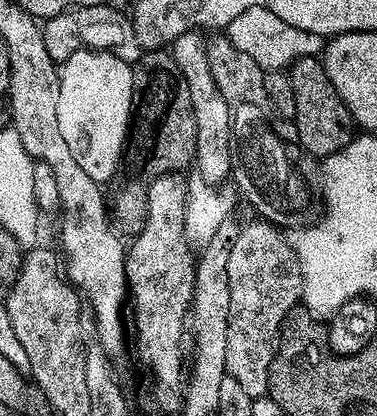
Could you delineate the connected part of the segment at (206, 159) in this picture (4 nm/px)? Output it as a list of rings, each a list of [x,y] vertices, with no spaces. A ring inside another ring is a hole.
[[[190,32],[179,36],[171,44],[171,53],[175,64],[179,64],[179,72],[183,72],[183,80],[187,80],[187,92],[191,92],[191,108],[195,111],[195,144],[197,156],[195,168],[205,180],[218,180],[225,173],[233,170],[235,157],[233,141],[233,121],[227,108],[227,100],[223,100],[223,92],[219,92],[215,84],[215,75],[211,72],[211,60],[208,59],[209,47],[206,35],[201,32]]]

